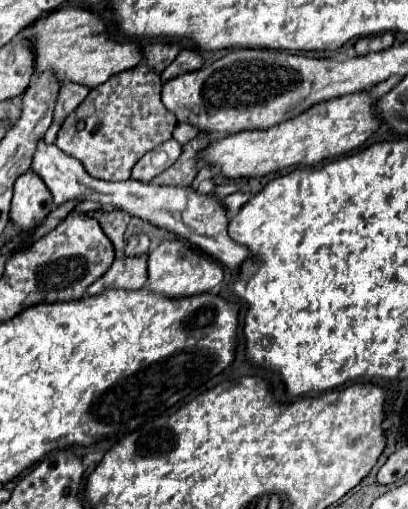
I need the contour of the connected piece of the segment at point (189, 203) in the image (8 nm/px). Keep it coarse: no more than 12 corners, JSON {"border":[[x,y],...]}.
{"border":[[39,141],[31,169],[55,205],[95,201],[187,239],[229,269],[249,255],[225,207],[191,187],[91,177]]}

